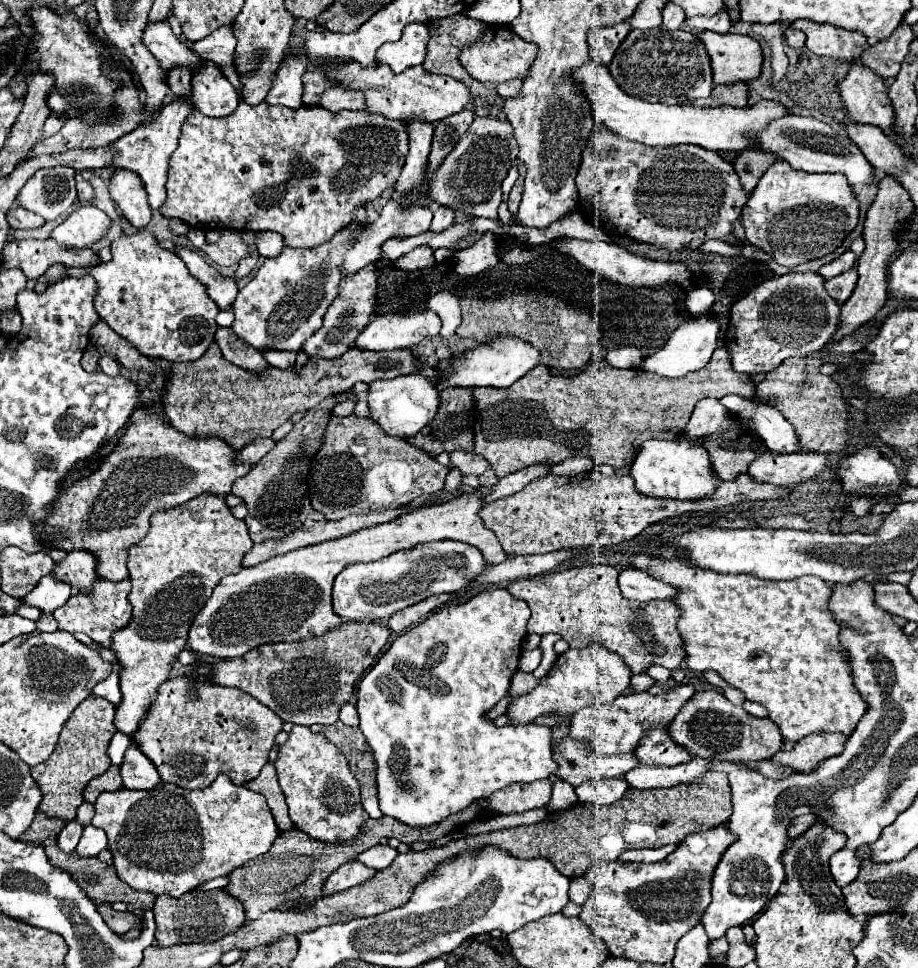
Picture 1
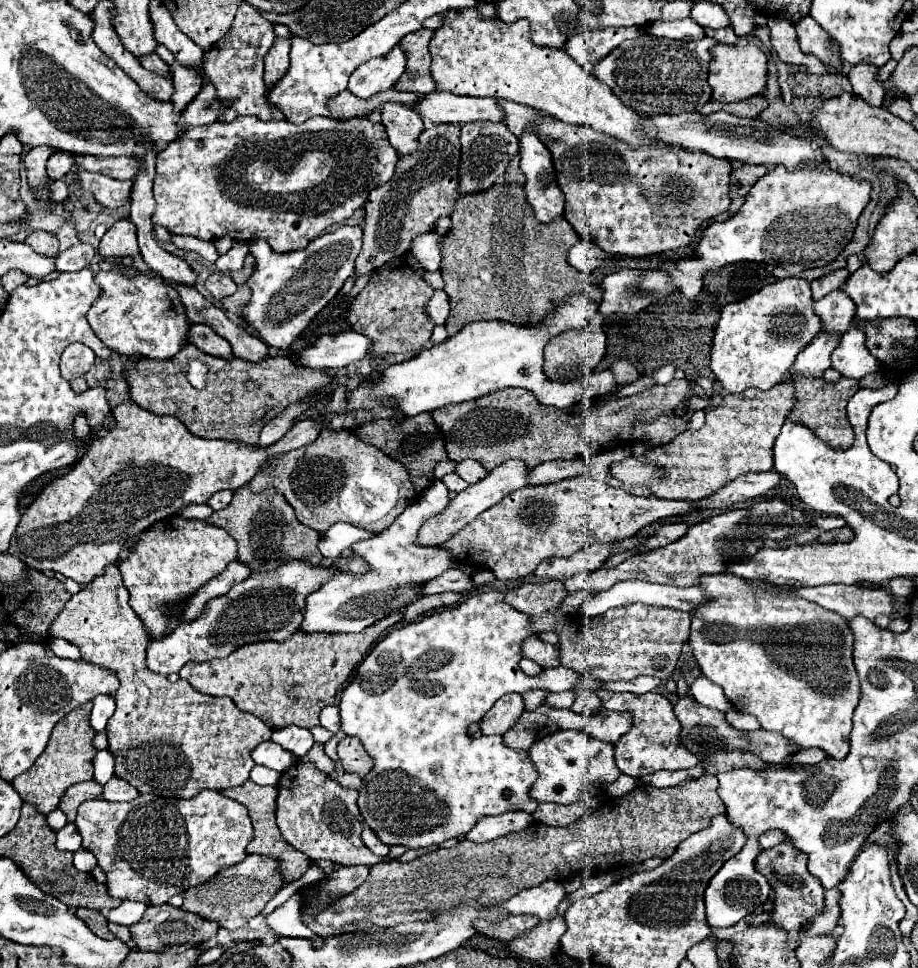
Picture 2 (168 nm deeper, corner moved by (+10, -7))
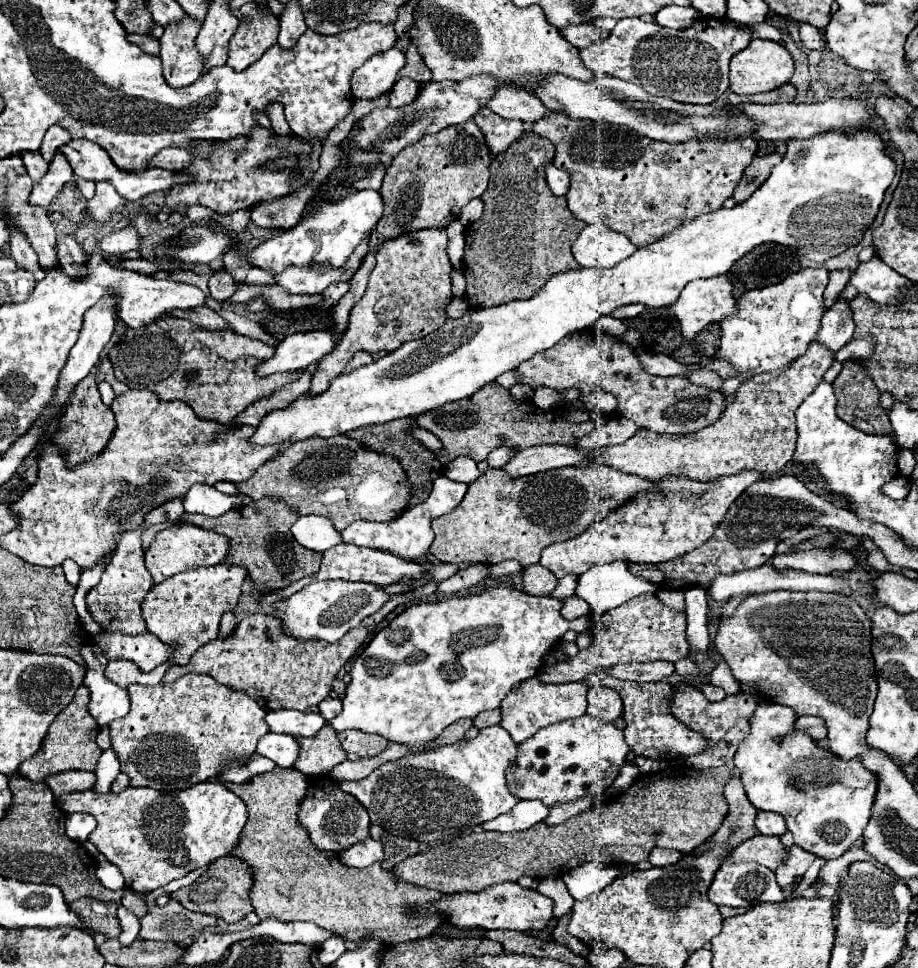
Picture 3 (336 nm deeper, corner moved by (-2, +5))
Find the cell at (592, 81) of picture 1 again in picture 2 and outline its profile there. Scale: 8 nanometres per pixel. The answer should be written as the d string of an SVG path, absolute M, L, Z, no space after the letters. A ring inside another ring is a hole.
M473 8L463 10L449 10L445 26L435 30L435 36L429 44L429 52L433 58L431 74L437 82L437 90L449 90L459 96L491 96L491 98L505 98L529 108L539 110L555 120L579 126L591 126L597 132L607 136L615 136L631 146L659 146L659 140L649 142L643 132L639 132L639 114L633 108L627 108L607 84L595 80L583 66L575 64L571 56L563 50L541 48L535 46L529 38L529 22L517 20L513 24L505 24L501 20L481 20Z

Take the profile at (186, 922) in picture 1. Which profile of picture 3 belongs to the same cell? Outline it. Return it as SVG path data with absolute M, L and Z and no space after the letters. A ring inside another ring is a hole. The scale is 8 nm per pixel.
M169 900L165 906L151 906L141 918L139 938L143 940L169 940L177 946L187 946L191 938L209 926L215 926L217 918L209 914L197 914L183 908L177 900Z

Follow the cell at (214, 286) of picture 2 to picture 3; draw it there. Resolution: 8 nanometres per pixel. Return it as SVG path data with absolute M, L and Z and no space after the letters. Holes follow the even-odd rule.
M215 272L209 278L209 292L211 292L211 298L215 298L217 302L225 302L235 292L235 288L237 286L229 272Z

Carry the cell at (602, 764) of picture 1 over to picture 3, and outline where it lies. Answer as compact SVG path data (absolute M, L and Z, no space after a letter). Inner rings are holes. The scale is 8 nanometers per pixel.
M583 714L581 718L545 726L523 744L517 744L515 768L507 772L507 782L515 798L537 798L545 806L571 802L587 794L597 796L605 792L619 776L627 752L629 746L625 744L623 732L617 730L615 724Z

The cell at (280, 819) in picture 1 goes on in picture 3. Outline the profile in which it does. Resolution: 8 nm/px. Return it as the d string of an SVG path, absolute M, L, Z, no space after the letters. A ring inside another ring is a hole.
M277 766L267 774L253 776L245 784L225 784L225 786L231 792L235 792L247 806L247 824L243 826L239 844L231 850L231 854L243 860L253 872L251 904L259 918L275 916L281 922L297 922L297 920L313 922L319 928L325 928L347 940L357 942L361 938L373 938L383 944L397 944L397 942L425 938L433 934L433 930L443 922L441 916L431 914L429 906L425 906L429 902L439 900L439 896L443 896L437 890L429 890L417 884L407 884L395 878L393 872L385 872L379 862L363 870L349 868L341 864L335 852L323 852L311 844L307 830L297 820L299 804L303 800L303 794L307 794L307 788L309 788L309 778L297 772L295 768Z

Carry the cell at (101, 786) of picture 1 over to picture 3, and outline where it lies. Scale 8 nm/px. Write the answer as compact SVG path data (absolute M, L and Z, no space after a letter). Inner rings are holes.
M61 772L55 776L49 776L45 782L55 796L63 796L69 792L83 792L91 790L95 784L95 774L93 772Z

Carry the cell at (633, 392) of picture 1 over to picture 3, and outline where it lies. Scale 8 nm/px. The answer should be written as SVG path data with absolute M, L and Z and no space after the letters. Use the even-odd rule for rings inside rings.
M497 382L483 386L479 392L475 392L475 396L469 396L467 400L445 404L443 408L437 408L435 412L417 416L415 422L419 428L433 432L441 440L443 450L435 454L435 458L439 458L441 464L447 464L451 458L457 458L457 456L469 456L475 462L479 462L479 460L485 460L487 454L497 446L509 446L515 450L523 450L537 444L575 446L577 438L597 428L597 424L591 420L585 424L569 424L563 418L563 408L545 412L531 402L515 402L509 396L509 390L505 390Z

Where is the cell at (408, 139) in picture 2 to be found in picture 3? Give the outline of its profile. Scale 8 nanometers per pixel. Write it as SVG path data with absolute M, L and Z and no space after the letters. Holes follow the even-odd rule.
M399 78L389 92L389 104L393 108L399 108L403 104L411 104L417 98L417 94L419 94L419 84L415 80Z

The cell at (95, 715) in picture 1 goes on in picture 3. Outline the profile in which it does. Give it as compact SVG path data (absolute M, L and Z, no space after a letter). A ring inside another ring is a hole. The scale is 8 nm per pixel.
M81 686L81 688L77 688L71 704L67 704L67 708L63 708L63 712L59 712L59 716L51 724L51 728L47 732L47 740L43 742L43 748L39 748L39 752L35 756L31 756L31 760L25 760L19 766L21 776L41 782L47 776L57 774L57 772L95 770L97 768L101 750L95 744L95 736L99 732L99 726L93 720L93 716L89 714L87 704L89 704L89 690L85 686Z

